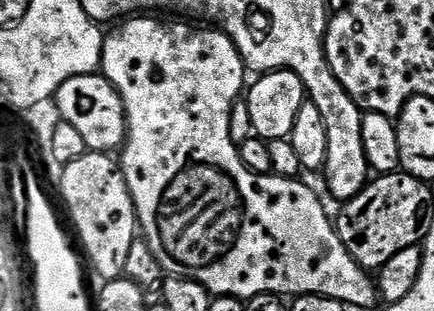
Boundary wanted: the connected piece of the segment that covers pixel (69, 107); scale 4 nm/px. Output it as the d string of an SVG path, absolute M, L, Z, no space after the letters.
M99 72L66 79L66 83L58 87L54 98L55 105L60 112L59 120L70 123L70 127L75 127L82 134L82 140L89 151L111 154L123 146L124 138L128 136L124 104L116 88Z

